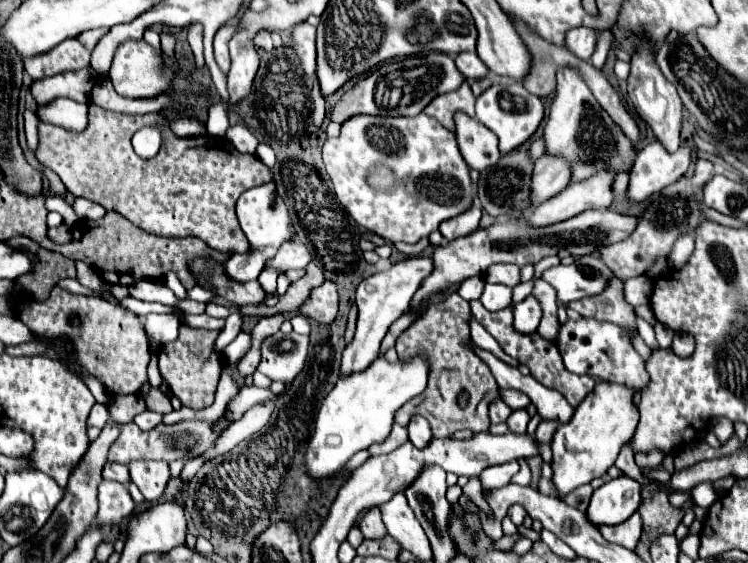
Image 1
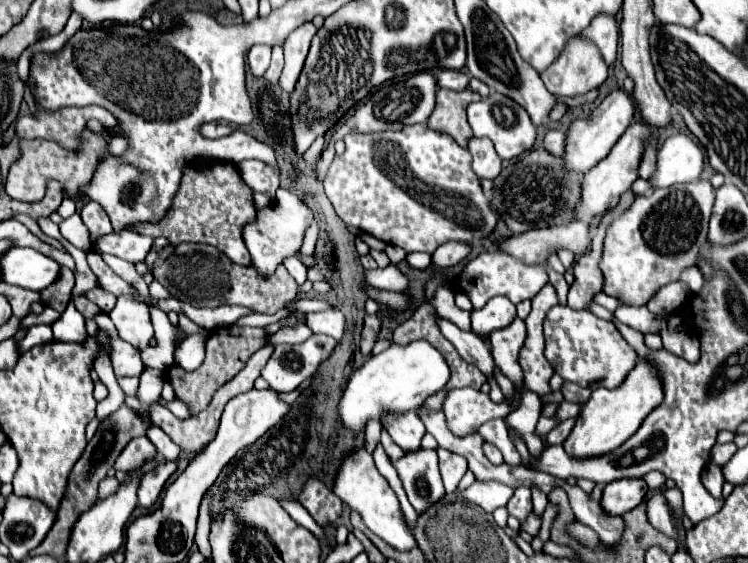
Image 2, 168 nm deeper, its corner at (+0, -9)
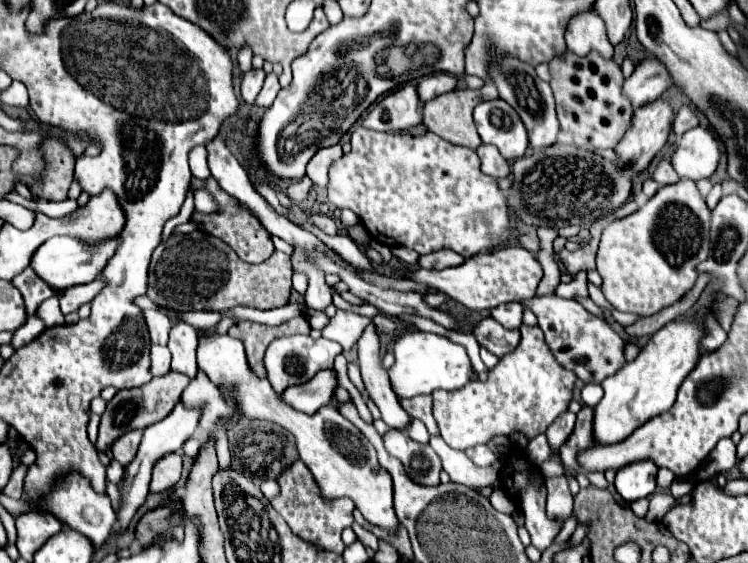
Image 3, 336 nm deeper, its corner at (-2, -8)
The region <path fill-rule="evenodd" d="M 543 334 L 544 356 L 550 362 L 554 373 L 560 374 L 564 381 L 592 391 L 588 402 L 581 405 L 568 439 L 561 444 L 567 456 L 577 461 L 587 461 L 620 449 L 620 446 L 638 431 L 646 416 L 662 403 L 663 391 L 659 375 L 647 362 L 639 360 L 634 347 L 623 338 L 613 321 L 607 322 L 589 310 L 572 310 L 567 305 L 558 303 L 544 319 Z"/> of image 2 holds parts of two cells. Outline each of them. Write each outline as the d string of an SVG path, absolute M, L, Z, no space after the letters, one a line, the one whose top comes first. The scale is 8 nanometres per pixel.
M558 303L544 319L543 334L544 356L554 373L591 391L601 387L618 388L639 362L634 347L623 338L613 321L607 322L589 310L572 310Z
M639 360L618 388L601 387L592 391L588 402L581 405L568 439L561 444L565 453L574 460L587 461L620 449L638 431L646 416L662 403L662 399L659 375L647 362Z

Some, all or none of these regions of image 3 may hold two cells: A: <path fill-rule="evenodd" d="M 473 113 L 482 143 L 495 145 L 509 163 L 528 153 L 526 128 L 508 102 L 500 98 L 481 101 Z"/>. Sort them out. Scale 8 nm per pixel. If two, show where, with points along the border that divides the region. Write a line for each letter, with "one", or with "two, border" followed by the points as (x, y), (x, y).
A: one

